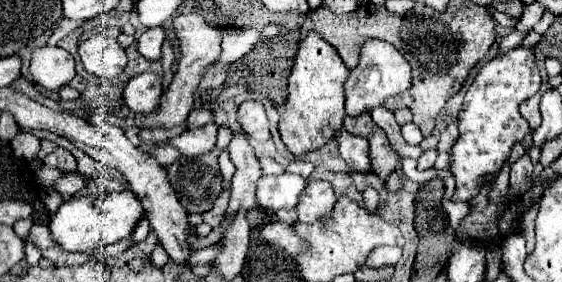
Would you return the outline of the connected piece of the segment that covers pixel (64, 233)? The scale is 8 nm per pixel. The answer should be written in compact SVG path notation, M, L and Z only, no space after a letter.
M130 190L108 192L104 196L70 196L64 198L58 212L50 216L52 240L66 252L94 252L100 246L128 238L144 214L140 200Z

